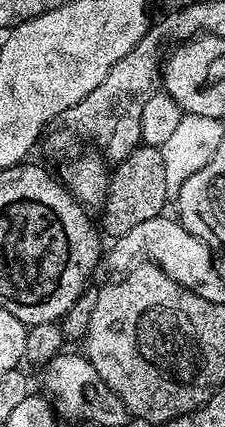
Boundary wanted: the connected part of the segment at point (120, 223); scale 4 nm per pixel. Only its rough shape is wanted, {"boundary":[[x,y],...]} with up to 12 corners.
{"boundary":[[139,145],[112,167],[100,225],[120,236],[162,217],[163,156]]}

